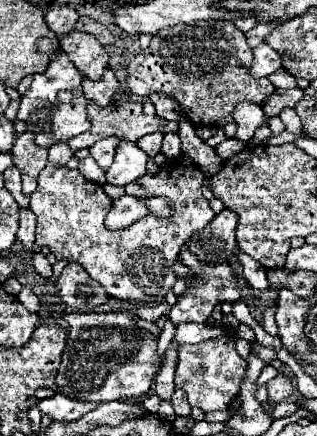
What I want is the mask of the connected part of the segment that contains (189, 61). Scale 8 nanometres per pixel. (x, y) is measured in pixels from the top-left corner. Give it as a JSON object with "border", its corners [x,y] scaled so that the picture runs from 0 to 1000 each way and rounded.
{"border":[[[662,46],[662,50],[606,50],[574,60],[543,60],[536,69],[505,69],[479,83],[479,96],[461,115],[448,115],[410,147],[404,147],[404,197],[416,216],[435,220],[473,220],[486,211],[530,216],[549,225],[580,271],[593,271],[612,289],[669,289],[681,275],[732,261],[732,248],[763,234],[789,229],[808,239],[826,239],[833,225],[845,225],[864,211],[864,197],[839,183],[801,183],[782,170],[782,156],[795,147],[801,128],[776,96],[770,73],[757,73],[738,50],[726,46]]]}

